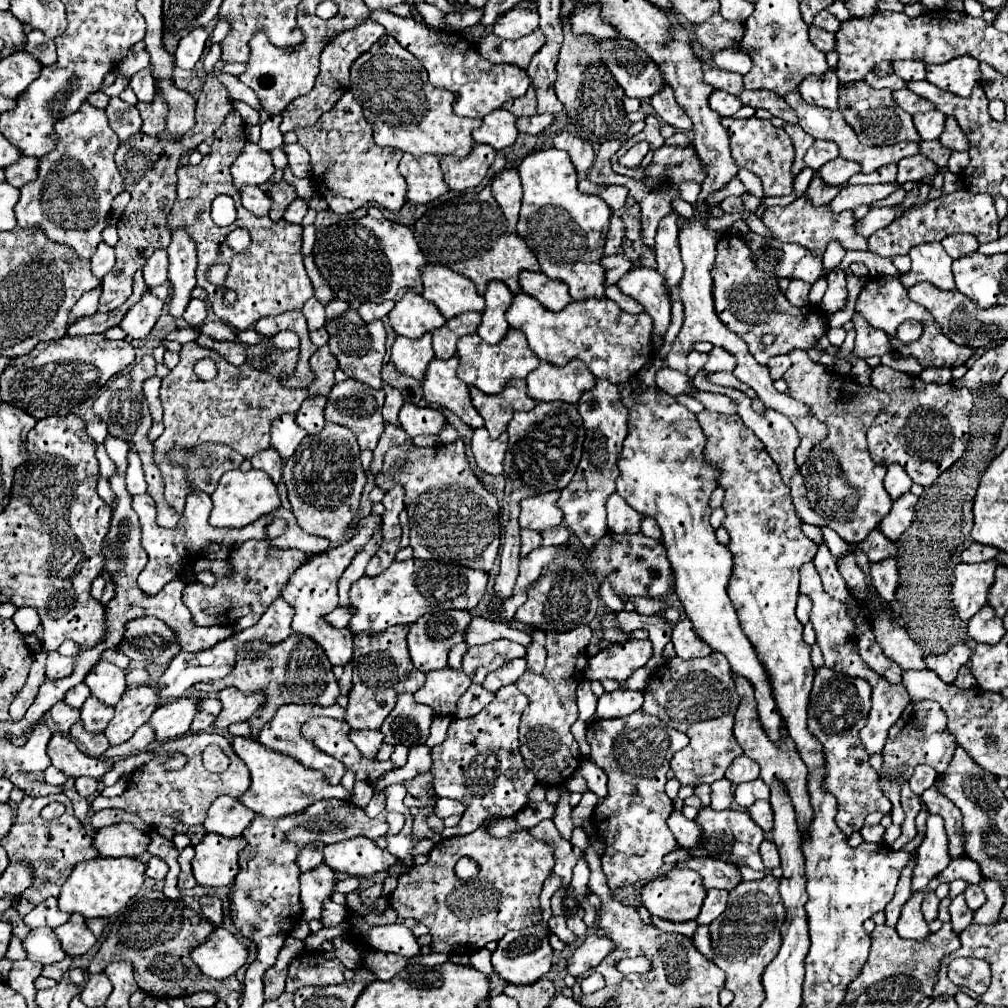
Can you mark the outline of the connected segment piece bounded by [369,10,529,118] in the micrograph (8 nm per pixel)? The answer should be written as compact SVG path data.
M371 10L371 20L385 26L387 34L393 36L403 48L407 48L429 72L429 80L437 88L451 90L457 100L453 112L467 118L485 118L493 110L501 108L507 100L521 98L529 88L529 76L513 64L491 64L481 58L473 44L469 44L461 34L433 30L427 24L419 24L413 18L401 18L389 10Z

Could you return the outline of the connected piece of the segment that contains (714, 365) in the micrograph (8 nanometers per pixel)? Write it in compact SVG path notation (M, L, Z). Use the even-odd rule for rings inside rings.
M713 348L709 352L709 360L705 364L705 370L707 372L719 372L719 370L733 370L735 368L735 358L733 354L729 354L727 350L723 348Z

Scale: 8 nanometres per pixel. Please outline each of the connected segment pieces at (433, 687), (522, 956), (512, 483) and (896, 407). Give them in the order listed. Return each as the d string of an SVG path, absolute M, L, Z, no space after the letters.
M447 666L439 672L425 674L425 684L415 692L415 700L431 706L439 716L451 716L457 708L457 700L469 686L471 680L467 674Z
M533 926L533 928L507 932L505 938L499 940L497 950L491 956L491 964L501 980L519 986L519 984L531 984L543 978L551 970L551 956L553 956L553 948L549 944L547 930L543 926Z
M541 402L531 412L515 412L513 420L509 422L509 448L505 454L505 496L501 502L501 516L503 516L503 548L499 558L499 572L495 576L495 592L499 600L505 600L513 594L517 566L519 566L519 502L523 498L545 494L553 490L563 490L581 460L581 446L585 440L585 428L577 406L565 402Z
M889 366L873 368L871 384L891 396L891 404L873 420L867 432L873 462L883 466L901 464L915 484L931 486L937 476L955 464L967 450L971 436L969 414L973 408L971 392L951 384L927 384L917 376Z

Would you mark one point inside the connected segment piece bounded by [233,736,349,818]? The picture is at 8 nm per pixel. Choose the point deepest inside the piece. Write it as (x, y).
(280, 786)

